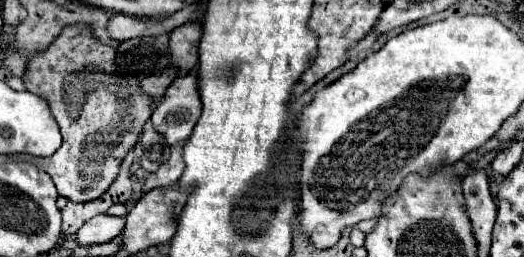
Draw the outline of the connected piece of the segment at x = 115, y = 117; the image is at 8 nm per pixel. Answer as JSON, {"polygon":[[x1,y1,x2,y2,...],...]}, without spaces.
{"polygon":[[83,23,83,25,67,25,47,49,27,59,27,71,23,75,25,89,49,101,51,113,59,123,59,129,63,135,63,145,55,151,55,155,51,155,49,159,31,157,31,161,51,175,61,197,75,203,99,199,109,189,109,185,119,175,121,161,125,159,127,151,137,143,143,131,143,125,149,121,153,113,151,109,153,101,147,93,139,89,141,87,139,79,121,77,119,71,115,69,115,55,117,55,117,49,95,39,91,29]]}

